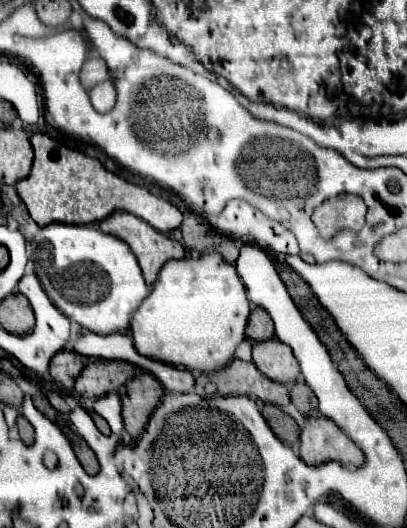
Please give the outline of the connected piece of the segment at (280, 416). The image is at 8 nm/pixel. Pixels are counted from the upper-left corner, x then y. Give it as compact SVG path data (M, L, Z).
M266 404L264 410L262 410L262 416L266 418L268 426L272 428L272 432L274 432L282 442L292 444L292 442L298 440L298 436L300 436L300 428L298 428L296 422L294 422L288 414L284 414L278 406L270 406L270 404Z

